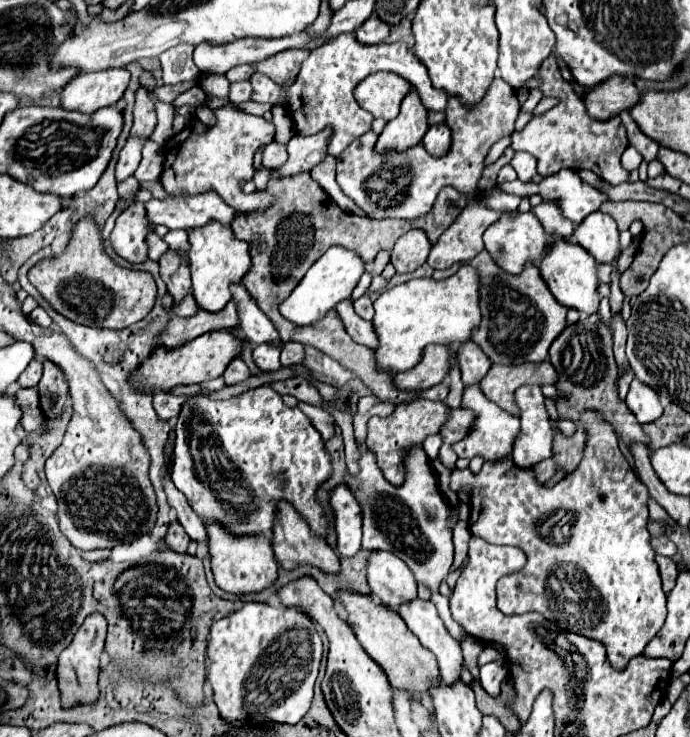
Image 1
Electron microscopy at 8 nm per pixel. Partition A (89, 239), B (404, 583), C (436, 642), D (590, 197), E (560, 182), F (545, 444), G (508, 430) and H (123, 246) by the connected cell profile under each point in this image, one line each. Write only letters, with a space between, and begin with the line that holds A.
A
B
C
D E
F
G
H

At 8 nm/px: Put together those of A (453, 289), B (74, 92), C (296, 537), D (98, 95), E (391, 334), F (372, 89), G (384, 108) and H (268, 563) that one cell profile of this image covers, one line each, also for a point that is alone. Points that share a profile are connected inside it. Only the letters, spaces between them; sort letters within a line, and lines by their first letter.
A E
B D
C
F G
H

